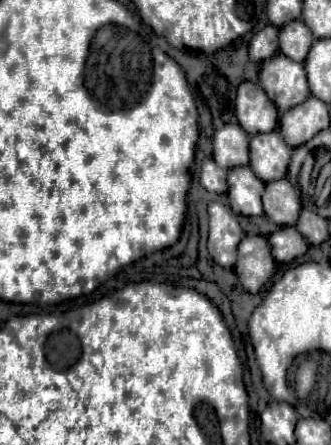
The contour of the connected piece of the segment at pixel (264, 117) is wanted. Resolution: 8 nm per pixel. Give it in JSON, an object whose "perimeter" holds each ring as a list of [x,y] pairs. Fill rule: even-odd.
{"perimeter":[[[243,82],[237,88],[235,116],[247,134],[271,132],[277,126],[277,108],[265,96],[265,90],[255,82]]]}

